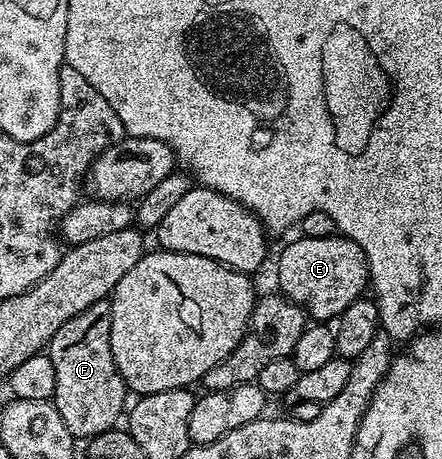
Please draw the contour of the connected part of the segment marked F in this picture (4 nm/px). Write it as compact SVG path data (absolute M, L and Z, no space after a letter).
M111 301L90 304L90 308L86 308L86 312L78 312L74 320L66 320L46 347L50 360L54 360L54 373L58 380L52 402L58 416L62 416L62 424L66 424L76 440L89 440L113 429L126 410L126 387L110 348L111 315Z

